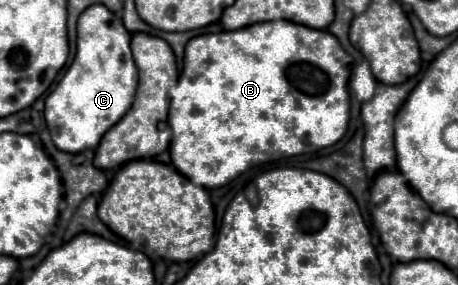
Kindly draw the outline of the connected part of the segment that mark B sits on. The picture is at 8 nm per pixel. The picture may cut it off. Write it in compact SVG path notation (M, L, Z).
M287 20L259 22L233 32L191 38L185 46L183 72L169 106L173 166L197 186L219 188L253 166L335 144L343 138L349 122L351 68L351 58L331 32Z

